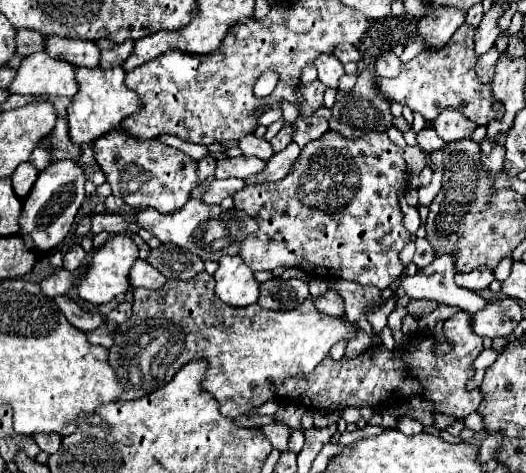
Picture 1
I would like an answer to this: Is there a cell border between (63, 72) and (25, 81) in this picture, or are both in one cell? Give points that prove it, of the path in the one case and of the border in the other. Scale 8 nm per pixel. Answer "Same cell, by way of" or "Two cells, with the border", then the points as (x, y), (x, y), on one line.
Same cell, by way of (44, 76)

